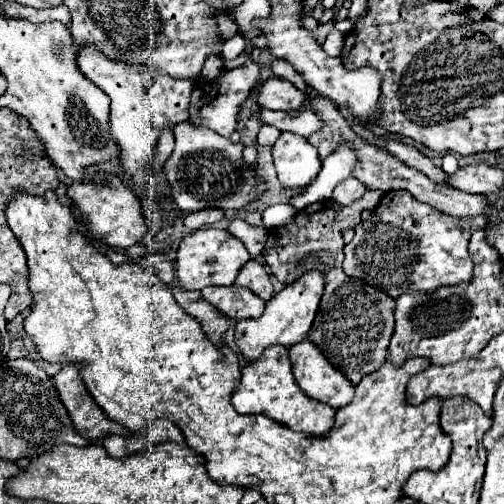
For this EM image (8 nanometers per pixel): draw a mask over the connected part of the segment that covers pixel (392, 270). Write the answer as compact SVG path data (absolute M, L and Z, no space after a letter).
M407 190L385 192L371 218L359 222L355 226L355 236L349 244L345 244L345 260L343 270L347 276L359 278L369 286L377 286L385 294L397 298L409 290L435 290L447 284L467 282L471 278L471 258L467 254L467 242L475 230L475 226L485 226L485 220L479 218L453 218L447 216L425 202L417 202L413 194Z

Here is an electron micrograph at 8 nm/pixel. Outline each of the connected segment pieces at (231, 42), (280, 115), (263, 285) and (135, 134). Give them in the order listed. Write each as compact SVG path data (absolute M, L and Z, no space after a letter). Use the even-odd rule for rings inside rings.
M235 34L233 38L225 40L225 44L221 46L221 58L223 58L223 62L229 62L235 56L239 56L243 52L243 48L245 48L245 40L243 40L241 34Z
M261 110L263 124L271 124L281 132L293 132L297 136L311 136L325 126L313 110L297 110L297 112L275 112L275 110Z
M249 260L237 274L235 278L235 284L237 286L245 286L249 288L251 292L255 292L259 298L263 300L269 300L273 296L273 284L271 284L271 278L265 270L263 264L259 264L257 260Z
M85 46L77 50L77 66L79 70L97 84L111 98L111 136L119 146L119 166L125 174L125 184L131 192L141 198L143 190L151 182L149 162L155 156L157 138L163 130L173 130L173 126L187 120L189 98L195 86L193 80L173 80L171 76L159 72L153 66L127 66L123 62L113 62L93 46Z

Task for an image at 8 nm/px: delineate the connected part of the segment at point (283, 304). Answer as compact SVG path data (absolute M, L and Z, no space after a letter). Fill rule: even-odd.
M307 270L303 276L299 276L295 282L287 284L279 294L275 294L267 306L265 312L259 318L247 318L239 320L235 326L235 344L239 346L241 354L247 360L257 360L267 346L281 344L281 346L293 346L307 338L307 332L313 324L321 294L325 288L325 274L319 270Z

